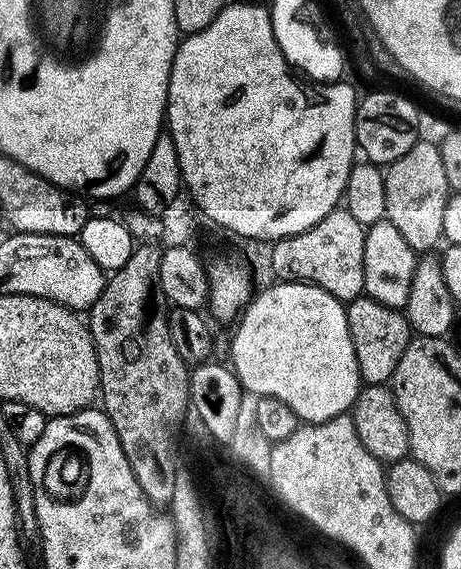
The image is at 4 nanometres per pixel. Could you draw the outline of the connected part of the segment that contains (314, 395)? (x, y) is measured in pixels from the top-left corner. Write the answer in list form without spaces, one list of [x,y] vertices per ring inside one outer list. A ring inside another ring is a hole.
[[[277,281],[272,285],[274,287],[265,287],[262,291],[260,288],[236,320],[232,371],[250,396],[274,395],[283,401],[283,405],[291,405],[298,420],[305,423],[322,423],[336,415],[346,414],[363,386],[355,345],[351,345],[346,304],[309,283]]]

